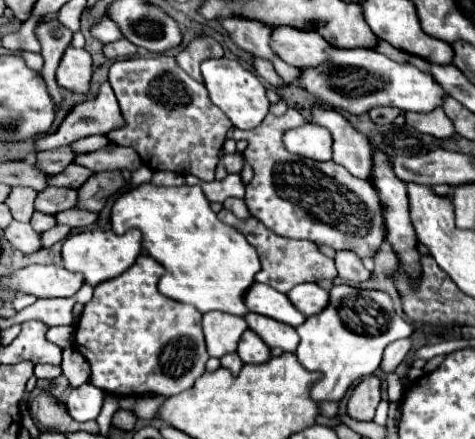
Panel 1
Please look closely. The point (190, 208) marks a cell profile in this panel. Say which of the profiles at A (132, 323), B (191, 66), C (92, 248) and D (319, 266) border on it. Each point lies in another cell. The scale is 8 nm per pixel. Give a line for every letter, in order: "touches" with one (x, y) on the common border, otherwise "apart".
A: touches (166, 295)
B: apart
C: touches (127, 231)
D: touches (247, 240)

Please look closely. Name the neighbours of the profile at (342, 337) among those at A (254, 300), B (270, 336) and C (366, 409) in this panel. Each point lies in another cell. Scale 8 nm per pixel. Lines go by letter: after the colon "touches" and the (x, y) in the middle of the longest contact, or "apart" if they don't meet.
A: touches (302, 322)
B: touches (299, 340)
C: touches (358, 382)

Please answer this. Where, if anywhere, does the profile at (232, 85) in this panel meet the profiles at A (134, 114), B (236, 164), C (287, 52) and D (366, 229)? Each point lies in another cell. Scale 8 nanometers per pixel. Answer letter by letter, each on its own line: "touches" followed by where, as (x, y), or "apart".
A: touches (216, 106)
B: apart
C: apart
D: touches (258, 124)

